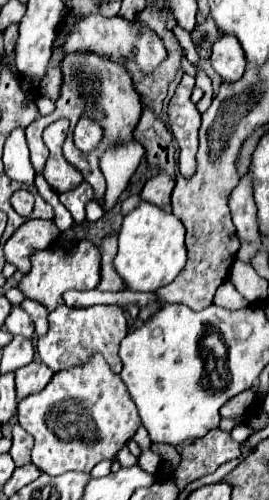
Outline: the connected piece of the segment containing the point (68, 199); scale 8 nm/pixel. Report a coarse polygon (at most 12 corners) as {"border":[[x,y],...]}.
{"border":[[83,180],[77,188],[59,194],[75,222],[83,222],[85,204],[93,188]]}

